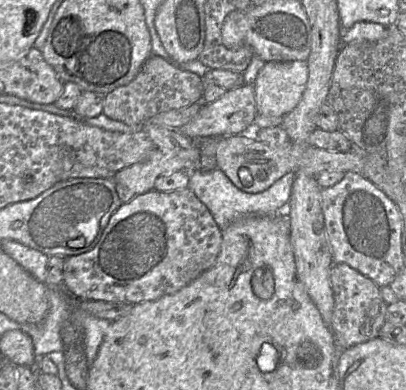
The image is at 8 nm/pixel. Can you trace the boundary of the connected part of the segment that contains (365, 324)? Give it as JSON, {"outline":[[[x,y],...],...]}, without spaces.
{"outline":[[[344,263],[331,267],[329,281],[334,297],[330,329],[336,345],[347,349],[379,337],[379,332],[386,322],[388,306],[381,296],[380,288],[371,279]]]}

